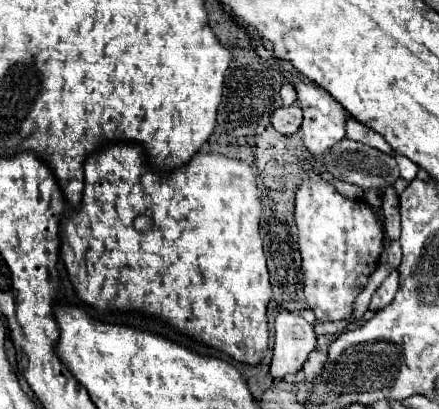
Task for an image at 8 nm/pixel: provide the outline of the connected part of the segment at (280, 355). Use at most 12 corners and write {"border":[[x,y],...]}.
{"border":[[298,313],[276,315],[272,377],[302,369],[316,347],[312,325]]}

